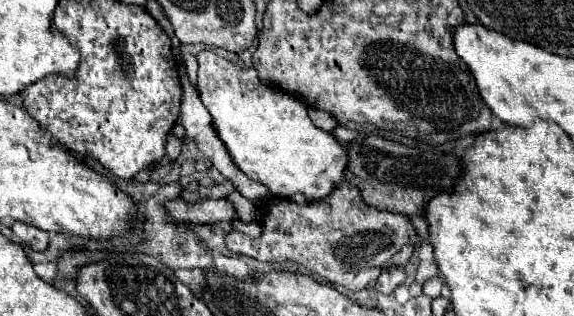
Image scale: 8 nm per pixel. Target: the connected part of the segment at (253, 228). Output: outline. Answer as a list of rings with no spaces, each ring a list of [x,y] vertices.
[[[235,219],[233,227],[235,227],[237,231],[241,231],[241,233],[249,235],[249,237],[259,237],[259,235],[261,235],[261,223],[259,223],[259,221],[253,221],[253,223],[243,223],[243,221]]]

